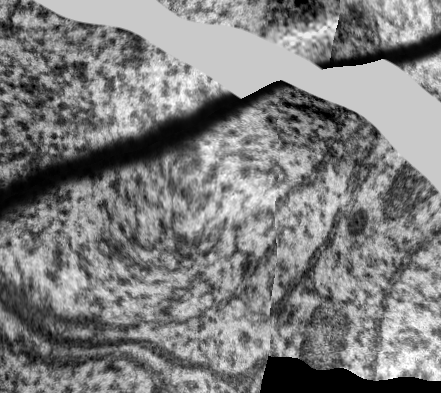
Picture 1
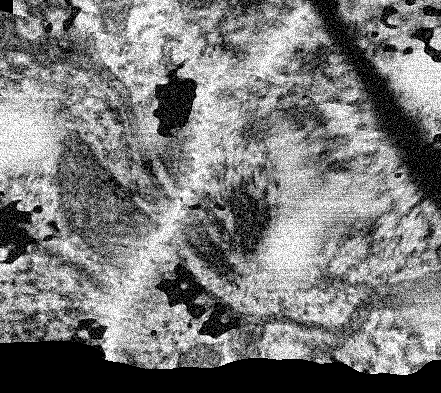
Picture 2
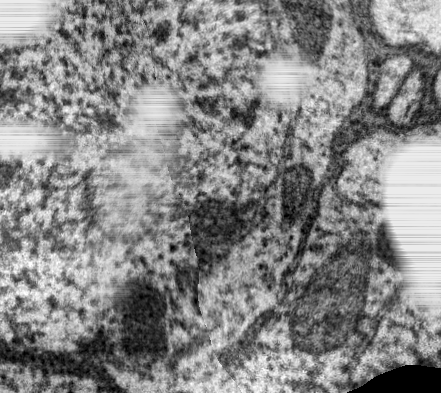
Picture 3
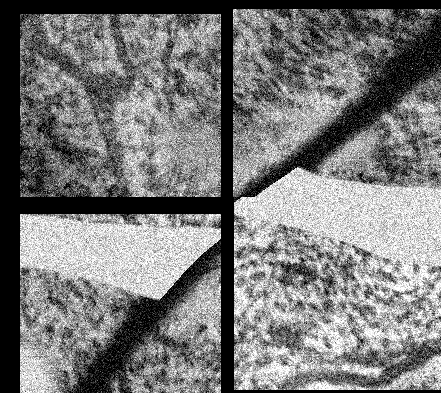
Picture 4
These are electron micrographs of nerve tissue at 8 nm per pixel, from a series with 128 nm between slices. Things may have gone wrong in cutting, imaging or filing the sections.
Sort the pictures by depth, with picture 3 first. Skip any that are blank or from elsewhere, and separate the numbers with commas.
3, 2, 1, 4

